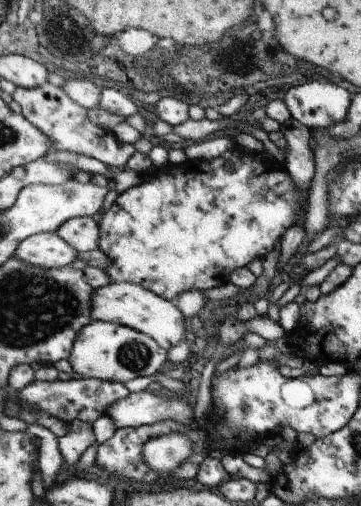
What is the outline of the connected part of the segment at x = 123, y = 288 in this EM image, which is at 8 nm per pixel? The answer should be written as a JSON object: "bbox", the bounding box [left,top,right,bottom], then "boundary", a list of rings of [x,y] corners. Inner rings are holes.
{"bbox":[92,282,186,349],"boundary":[[[110,282],[105,286],[95,289],[92,300],[92,321],[104,321],[118,323],[129,326],[141,333],[150,335],[163,347],[163,349],[173,349],[181,341],[186,341],[185,337],[185,315],[175,301],[161,297],[160,294],[145,286],[131,282]]]}

